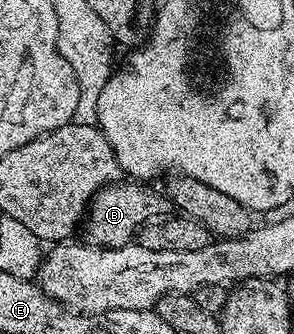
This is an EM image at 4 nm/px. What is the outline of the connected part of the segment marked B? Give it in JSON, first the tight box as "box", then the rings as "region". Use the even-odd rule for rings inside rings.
{"box":[83,181,171,247],"region":[[[118,181],[104,187],[89,202],[89,210],[83,220],[84,242],[95,247],[126,247],[134,242],[138,231],[147,223],[168,216],[171,204],[164,194],[152,191],[141,181]]]}

